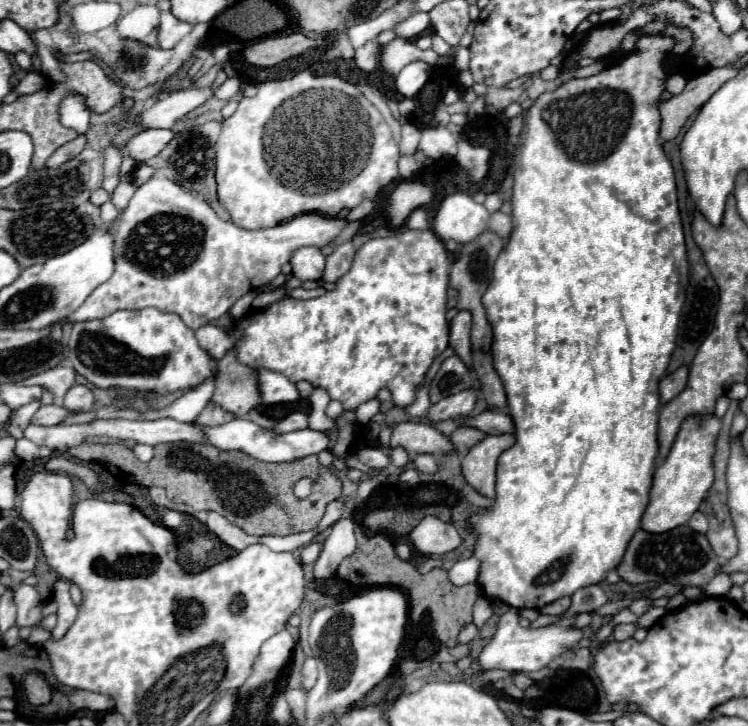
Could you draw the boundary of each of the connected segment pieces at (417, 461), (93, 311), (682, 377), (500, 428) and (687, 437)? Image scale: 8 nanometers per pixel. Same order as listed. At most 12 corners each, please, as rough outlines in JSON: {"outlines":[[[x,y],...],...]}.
{"outlines":[[[416,455],[414,467],[420,473],[436,473],[432,455]],[[166,177],[118,221],[68,319],[154,307],[198,329],[328,245],[340,217],[244,231]],[[688,367],[660,381],[660,403],[666,405],[686,387]],[[484,411],[462,419],[488,435],[514,435],[508,413]],[[688,417],[656,467],[648,533],[686,525],[714,483],[720,419]]]}

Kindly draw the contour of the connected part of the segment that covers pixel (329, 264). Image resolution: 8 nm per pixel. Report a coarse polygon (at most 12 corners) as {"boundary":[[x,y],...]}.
{"boundary":[[352,241],[326,257],[322,281],[338,281],[352,267]]}

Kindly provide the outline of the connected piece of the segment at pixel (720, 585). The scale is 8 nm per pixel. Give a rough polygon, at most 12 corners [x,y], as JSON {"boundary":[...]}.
{"boundary":[[726,573],[704,587],[708,597],[726,597],[732,587]]}

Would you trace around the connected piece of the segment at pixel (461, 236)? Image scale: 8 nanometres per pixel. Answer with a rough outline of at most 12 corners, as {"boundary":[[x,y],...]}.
{"boundary":[[468,193],[442,199],[432,231],[440,241],[470,243],[490,213]]}

